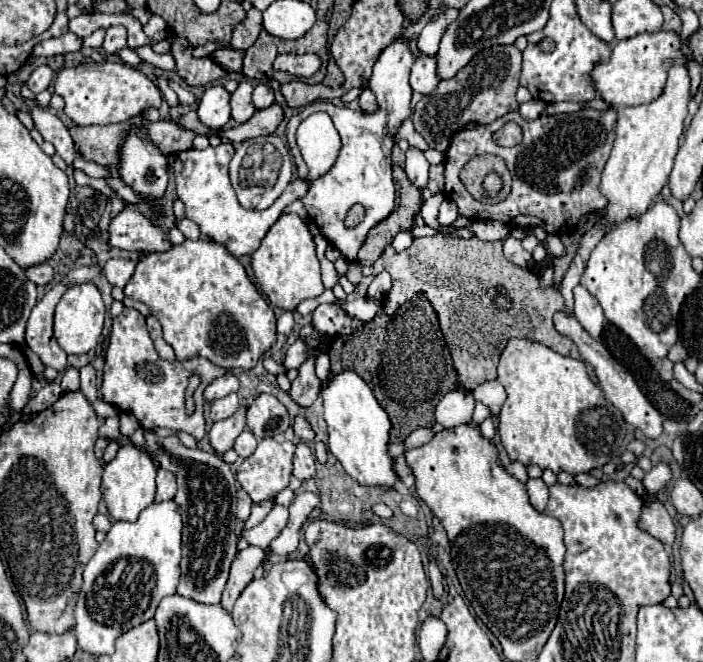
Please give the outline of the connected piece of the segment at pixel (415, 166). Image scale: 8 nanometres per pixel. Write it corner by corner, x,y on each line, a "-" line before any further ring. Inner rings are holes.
410,148
410,150
406,152
406,166
404,166
404,170
406,170
410,182
412,182
418,190
426,188
426,184
428,184
428,168
430,168
430,164
428,164
428,160
424,158
422,150

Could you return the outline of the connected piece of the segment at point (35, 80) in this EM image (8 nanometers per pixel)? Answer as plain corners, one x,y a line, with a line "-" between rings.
38,66
32,74
30,74
30,80
26,82
26,86
34,92
34,94
40,94
42,90
46,90
52,82
52,68
50,66

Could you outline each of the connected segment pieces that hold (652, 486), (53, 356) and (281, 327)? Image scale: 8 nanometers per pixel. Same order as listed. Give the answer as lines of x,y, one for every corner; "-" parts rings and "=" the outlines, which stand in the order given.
658,462
650,472
646,472
642,484
650,494
656,494
660,488
664,488
672,478
672,468
668,462
=
56,284
50,292
44,294
44,298
34,306
28,326
26,326
26,344
32,352
38,354
44,366
56,368
60,374
64,374
68,362
64,350
58,346
54,332
52,332
52,318
56,302
62,298
62,294
68,290
66,284
=
284,312
280,318
278,318
278,332
280,334
290,334
294,328
294,312

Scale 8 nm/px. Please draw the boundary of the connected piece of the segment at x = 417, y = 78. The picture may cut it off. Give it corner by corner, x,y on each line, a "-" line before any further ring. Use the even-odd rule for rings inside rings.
426,54
418,56
412,66
412,76
410,76
412,90
420,94
430,94
440,82
440,76
436,70
438,70
436,56
426,56

